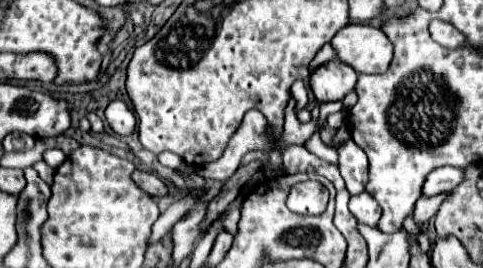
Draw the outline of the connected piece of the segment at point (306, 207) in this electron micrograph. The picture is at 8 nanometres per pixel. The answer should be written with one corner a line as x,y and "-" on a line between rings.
307,180
291,188
287,206
291,212
297,214
321,214
327,208
327,200
329,200
327,188
317,180

